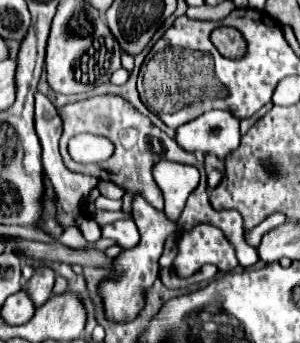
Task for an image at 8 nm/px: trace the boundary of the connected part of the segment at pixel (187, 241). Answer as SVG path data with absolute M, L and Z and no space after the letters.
M198 225L188 233L180 233L178 255L172 263L176 275L190 277L206 263L216 265L222 273L238 265L234 247L226 241L224 233L214 225Z

